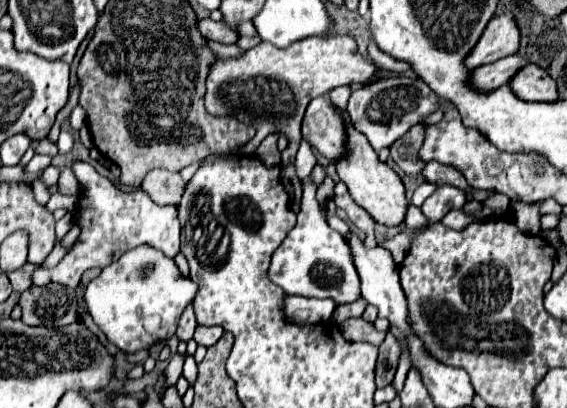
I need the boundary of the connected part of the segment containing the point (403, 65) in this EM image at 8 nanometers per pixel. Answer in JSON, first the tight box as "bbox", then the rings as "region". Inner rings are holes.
{"bbox":[368,39,410,73],"region":[[[371,39],[368,47],[368,53],[373,62],[380,68],[388,71],[403,73],[410,69],[410,65],[403,61],[398,61],[382,52]]]}

